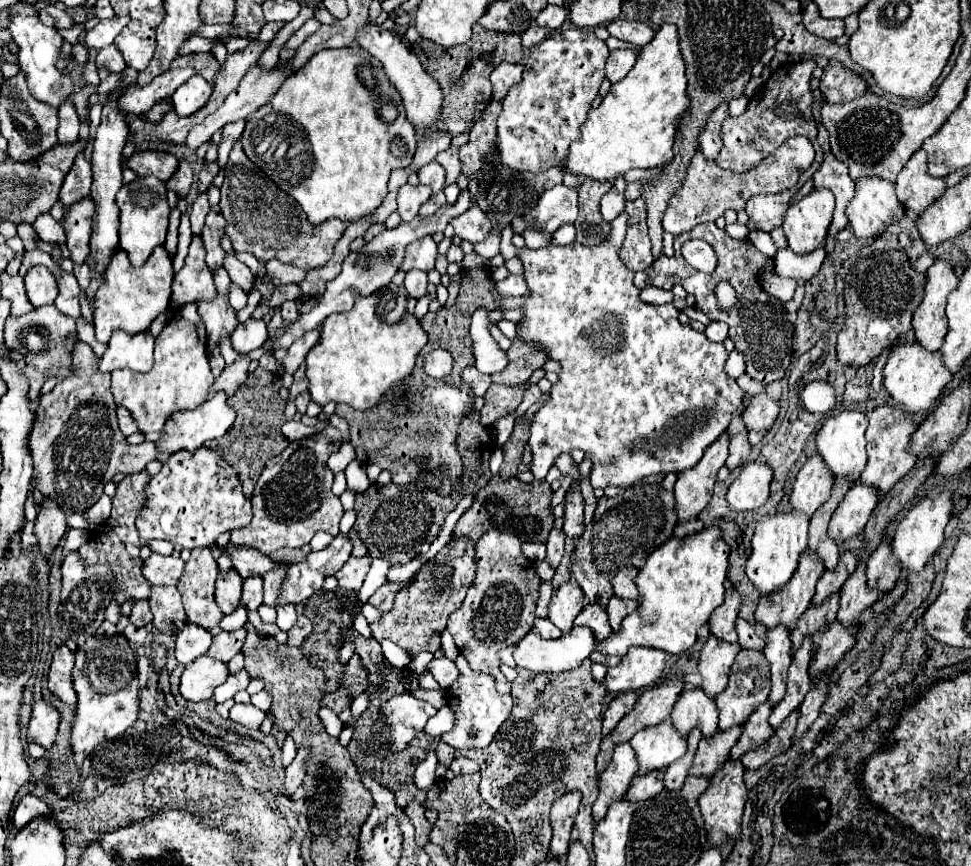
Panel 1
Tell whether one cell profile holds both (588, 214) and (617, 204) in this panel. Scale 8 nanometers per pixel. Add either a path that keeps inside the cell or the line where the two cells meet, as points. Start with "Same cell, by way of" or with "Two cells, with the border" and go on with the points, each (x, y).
Two cells, with the border (610, 224), (605, 223), (600, 218), (599, 201), (605, 193), (611, 190), (613, 181)

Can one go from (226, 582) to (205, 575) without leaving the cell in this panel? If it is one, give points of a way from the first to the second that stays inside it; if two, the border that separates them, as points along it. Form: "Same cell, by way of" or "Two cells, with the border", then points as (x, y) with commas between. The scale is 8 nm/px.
Two cells, with the border (219, 571), (217, 580), (214, 584), (214, 596), (217, 605), (221, 608), (221, 611), (224, 614)

